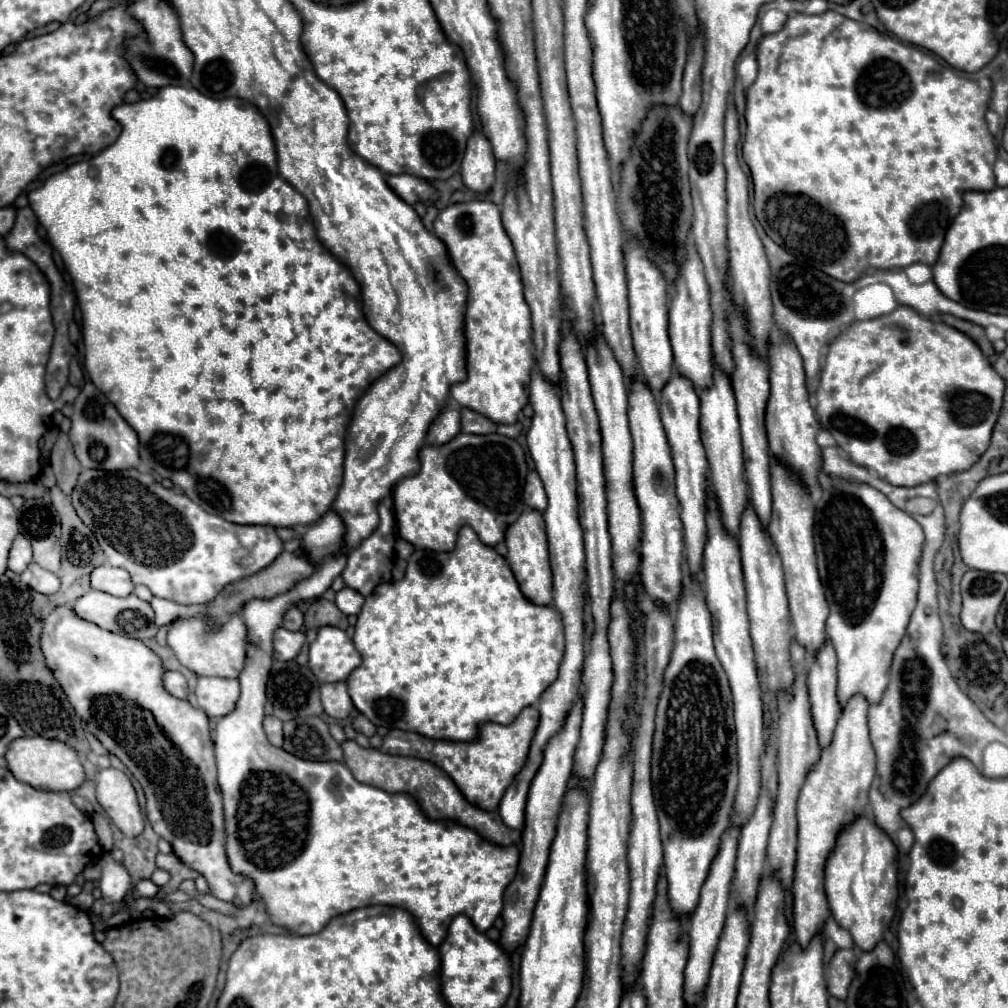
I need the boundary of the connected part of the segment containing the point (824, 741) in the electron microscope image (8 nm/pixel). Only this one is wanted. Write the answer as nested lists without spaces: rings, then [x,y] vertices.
[[[826,641],[824,649],[820,649],[820,653],[816,653],[816,657],[810,661],[806,685],[818,743],[820,747],[828,747],[840,717],[840,705],[836,697],[836,651],[832,649],[830,641]]]

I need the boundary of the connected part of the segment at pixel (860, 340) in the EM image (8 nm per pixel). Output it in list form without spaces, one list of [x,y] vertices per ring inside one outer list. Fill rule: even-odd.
[[[900,305],[896,311],[892,311],[884,317],[854,321],[836,337],[834,343],[830,343],[830,349],[828,349],[828,355],[826,355],[826,361],[822,367],[820,389],[816,391],[816,399],[818,399],[816,415],[818,415],[820,425],[826,431],[830,431],[830,435],[836,439],[838,447],[842,447],[848,453],[850,461],[876,471],[882,479],[886,479],[892,485],[914,487],[920,483],[928,483],[944,473],[956,473],[960,469],[970,469],[982,457],[982,453],[988,449],[992,427],[1000,413],[1002,395],[1004,395],[1004,381],[1000,381],[1000,375],[992,369],[992,365],[980,353],[980,349],[976,349],[976,343],[970,337],[964,337],[964,333],[960,333],[944,323],[934,323],[926,317],[920,317],[914,309]]]

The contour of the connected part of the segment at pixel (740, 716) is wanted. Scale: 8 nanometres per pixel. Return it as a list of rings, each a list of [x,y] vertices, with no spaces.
[[[708,493],[712,503],[708,507],[708,541],[704,549],[704,599],[712,615],[714,627],[714,647],[716,655],[728,675],[732,695],[734,695],[734,721],[738,735],[738,773],[740,783],[734,799],[732,825],[744,827],[752,817],[752,811],[760,793],[760,757],[764,751],[764,717],[762,717],[762,697],[758,685],[758,673],[754,665],[754,649],[750,639],[750,621],[744,601],[744,577],[740,577],[740,549],[732,535],[722,527],[720,513],[714,503],[714,493]]]

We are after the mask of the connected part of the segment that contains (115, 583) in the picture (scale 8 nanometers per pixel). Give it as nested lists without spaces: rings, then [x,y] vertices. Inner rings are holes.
[[[102,565],[92,571],[92,587],[98,591],[116,595],[116,597],[126,597],[132,593],[134,583],[132,583],[128,571],[110,567],[110,565]]]

